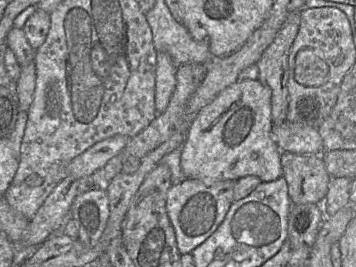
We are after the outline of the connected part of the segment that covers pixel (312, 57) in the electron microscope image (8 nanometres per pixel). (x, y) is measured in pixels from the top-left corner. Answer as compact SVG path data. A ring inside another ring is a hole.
M304 48L296 55L295 78L307 87L323 85L329 76L329 66L312 48Z

